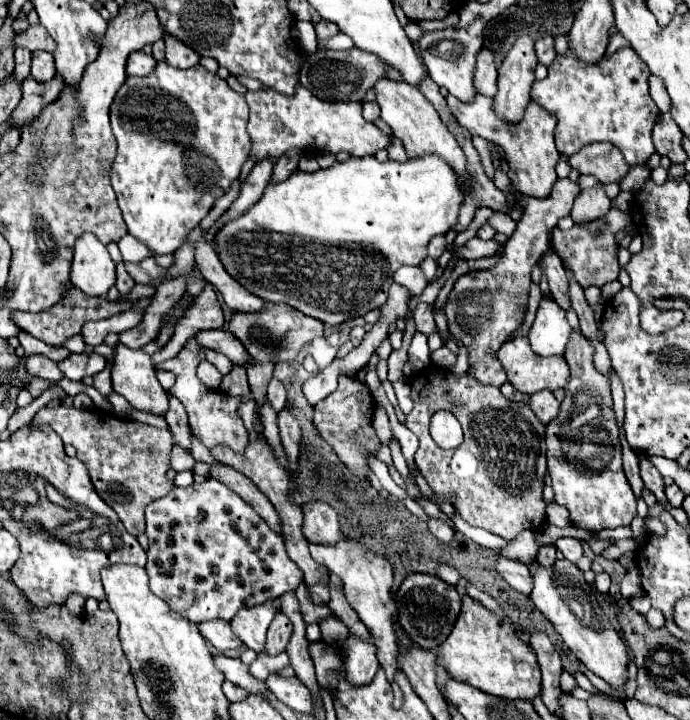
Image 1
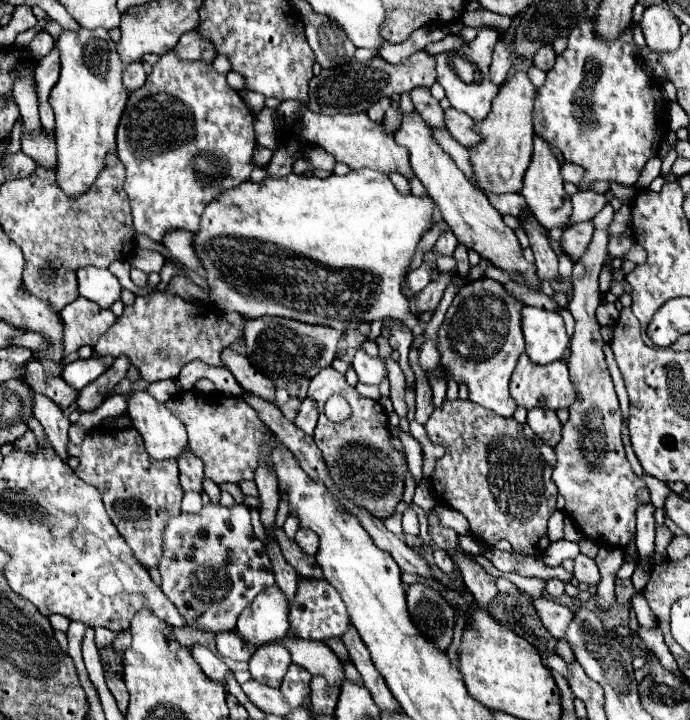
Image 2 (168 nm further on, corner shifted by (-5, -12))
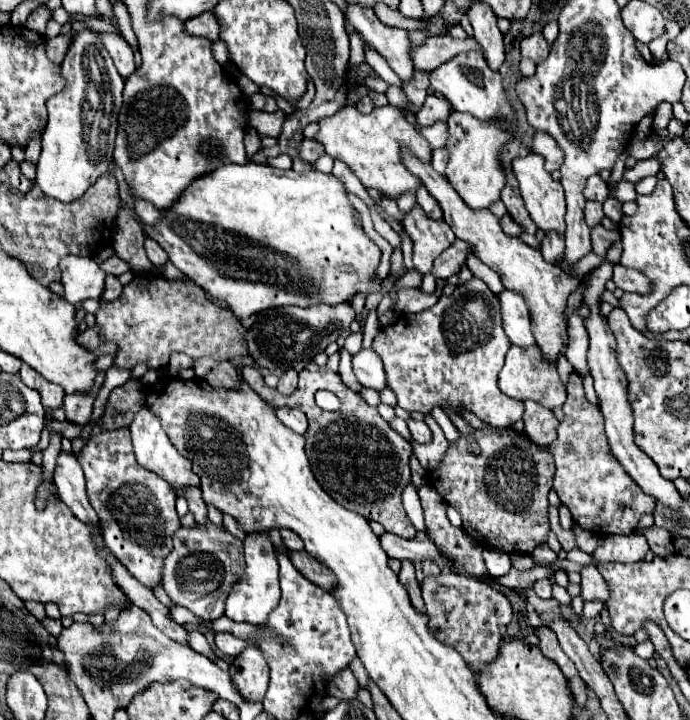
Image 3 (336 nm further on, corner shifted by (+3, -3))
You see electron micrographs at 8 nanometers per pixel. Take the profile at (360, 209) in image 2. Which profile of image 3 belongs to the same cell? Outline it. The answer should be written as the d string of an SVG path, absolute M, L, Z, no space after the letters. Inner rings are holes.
M252 161L246 165L222 165L210 175L198 177L178 203L164 211L164 219L156 227L146 227L146 235L168 253L182 273L212 297L226 301L240 319L284 305L340 305L348 303L356 293L382 293L378 313L394 305L390 293L384 291L382 279L376 277L382 251L356 221L348 189L332 173L316 169L304 173L282 171Z

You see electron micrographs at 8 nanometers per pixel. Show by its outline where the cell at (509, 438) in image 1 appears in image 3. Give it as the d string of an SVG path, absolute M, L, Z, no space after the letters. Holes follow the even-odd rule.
M486 423L484 429L472 429L472 435L460 435L456 443L450 443L448 451L444 453L444 459L440 461L440 465L430 471L430 483L434 485L434 489L444 497L444 501L448 505L452 505L454 509L460 511L462 515L462 529L466 531L466 535L470 535L474 541L478 541L482 547L492 547L492 549L500 549L500 551L506 551L506 553L532 553L540 543L546 543L546 537L548 537L548 529L550 529L550 523L548 523L548 493L552 489L552 477L554 477L554 459L552 459L552 453L548 451L548 447L540 447L540 445L534 445L528 437L520 435L518 431L514 431L512 427L508 429L498 429L498 427L492 427ZM472 445L478 445L480 447L480 453L472 453Z

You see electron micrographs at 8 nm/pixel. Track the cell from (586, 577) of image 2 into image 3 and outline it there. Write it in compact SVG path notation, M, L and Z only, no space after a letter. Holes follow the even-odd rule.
M586 565L580 571L582 575L582 599L600 599L606 603L608 599L608 585L604 581L604 577L600 575L600 571L596 569L596 565Z

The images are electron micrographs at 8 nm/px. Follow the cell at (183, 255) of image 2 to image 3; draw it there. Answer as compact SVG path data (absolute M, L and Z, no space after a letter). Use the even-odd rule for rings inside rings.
M134 199L134 201L136 201L136 213L138 213L138 217L140 217L140 221L144 225L152 227L152 225L156 225L162 219L162 213L158 209L154 209L150 203L144 203L140 199Z

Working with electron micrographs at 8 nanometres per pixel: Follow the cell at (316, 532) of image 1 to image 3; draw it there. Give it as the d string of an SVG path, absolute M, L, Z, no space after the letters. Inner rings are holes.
M280 529L280 535L282 535L282 543L286 545L286 549L290 549L290 551L300 551L300 549L304 549L304 543L300 543L300 537L298 537L294 531Z

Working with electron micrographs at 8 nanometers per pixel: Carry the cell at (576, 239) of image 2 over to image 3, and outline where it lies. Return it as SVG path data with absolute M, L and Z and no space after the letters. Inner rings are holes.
M550 231L546 233L544 241L542 241L542 257L548 261L548 263L556 263L564 257L564 235L558 233L558 231Z

